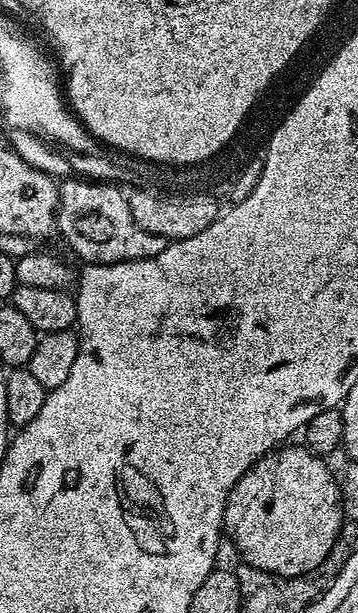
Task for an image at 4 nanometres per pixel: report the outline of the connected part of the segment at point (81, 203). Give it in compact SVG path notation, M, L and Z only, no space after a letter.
M70 178L58 189L58 210L56 213L56 232L60 237L66 239L66 244L79 256L91 264L119 264L129 260L143 260L144 258L156 258L166 249L167 240L156 234L148 234L148 230L140 230L136 226L136 218L132 218L132 210L127 193L121 187L110 182L93 182L89 184L86 180L74 180Z

